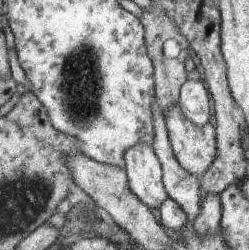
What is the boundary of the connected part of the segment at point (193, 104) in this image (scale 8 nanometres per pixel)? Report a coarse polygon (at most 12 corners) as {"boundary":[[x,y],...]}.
{"boundary":[[200,79],[181,88],[181,109],[195,125],[211,121],[211,96]]}

